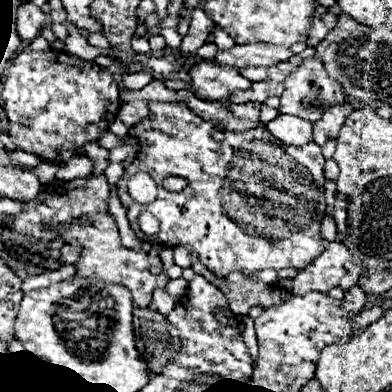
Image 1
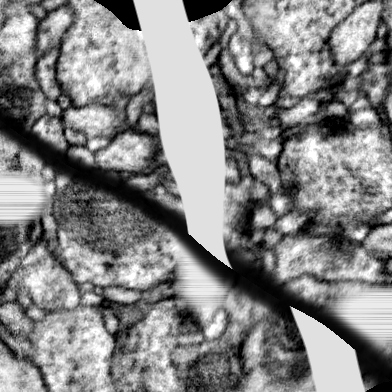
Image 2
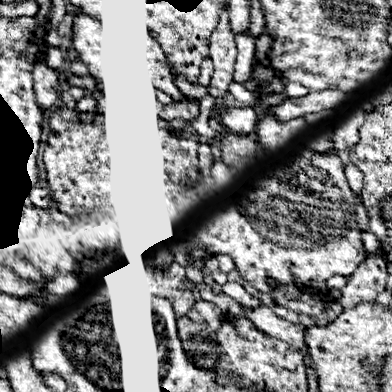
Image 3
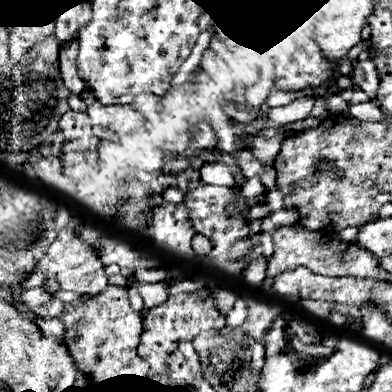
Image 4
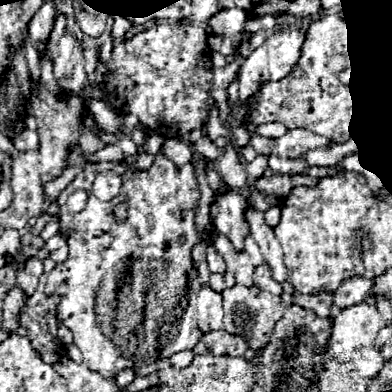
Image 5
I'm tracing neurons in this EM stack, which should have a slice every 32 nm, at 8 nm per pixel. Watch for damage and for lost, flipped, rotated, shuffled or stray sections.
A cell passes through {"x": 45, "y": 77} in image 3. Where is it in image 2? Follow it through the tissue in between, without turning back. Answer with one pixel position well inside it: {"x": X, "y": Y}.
{"x": 376, "y": 78}

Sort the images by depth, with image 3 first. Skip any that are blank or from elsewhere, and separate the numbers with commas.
3, 5, 1, 2, 4

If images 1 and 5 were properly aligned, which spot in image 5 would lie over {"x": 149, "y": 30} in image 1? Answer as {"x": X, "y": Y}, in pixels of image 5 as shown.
{"x": 259, "y": 142}

